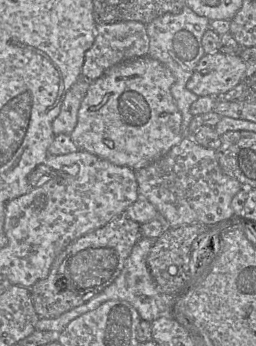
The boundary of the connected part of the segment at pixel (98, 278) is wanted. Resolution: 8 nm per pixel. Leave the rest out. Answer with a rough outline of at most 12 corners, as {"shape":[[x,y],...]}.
{"shape":[[121,214],[72,241],[30,287],[56,318],[120,274],[141,224]]}

